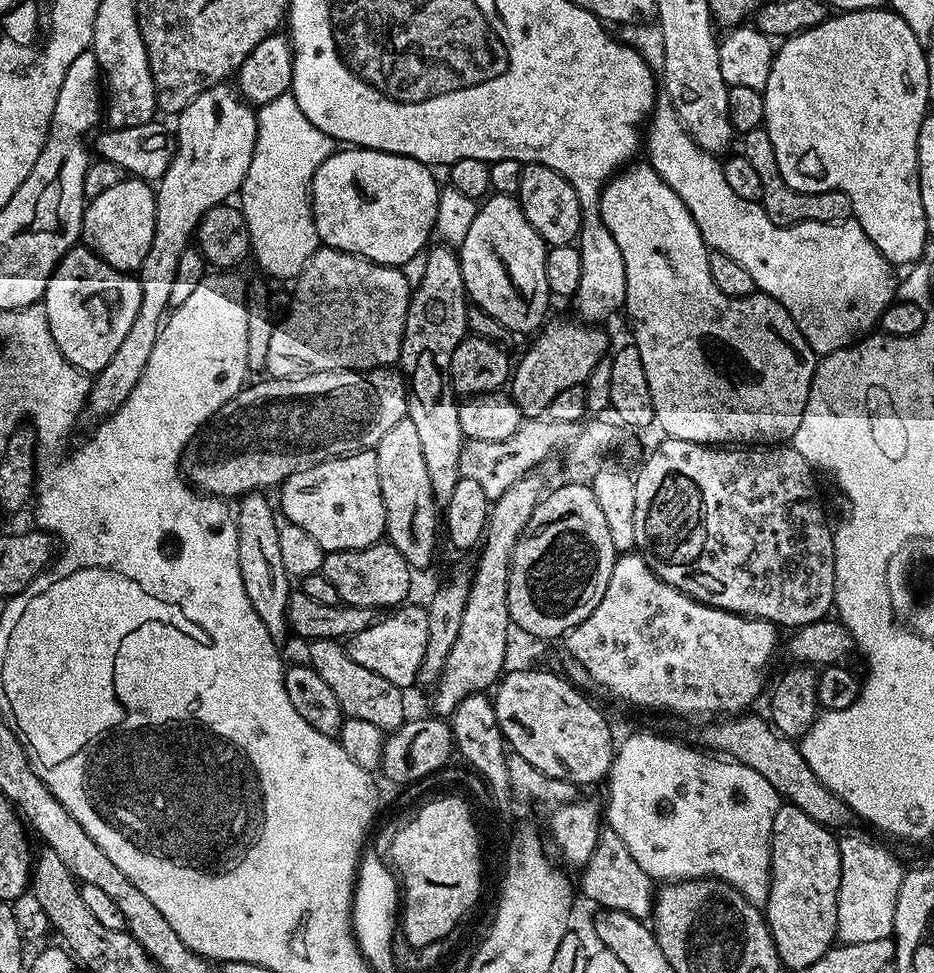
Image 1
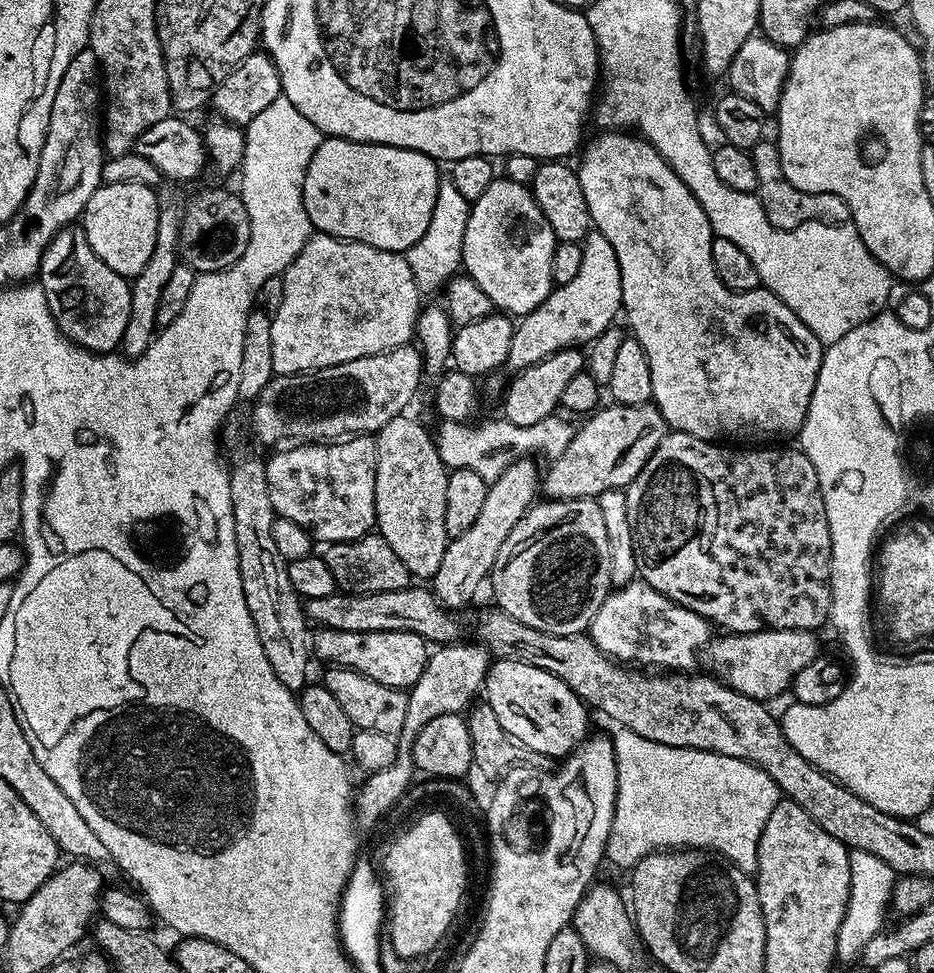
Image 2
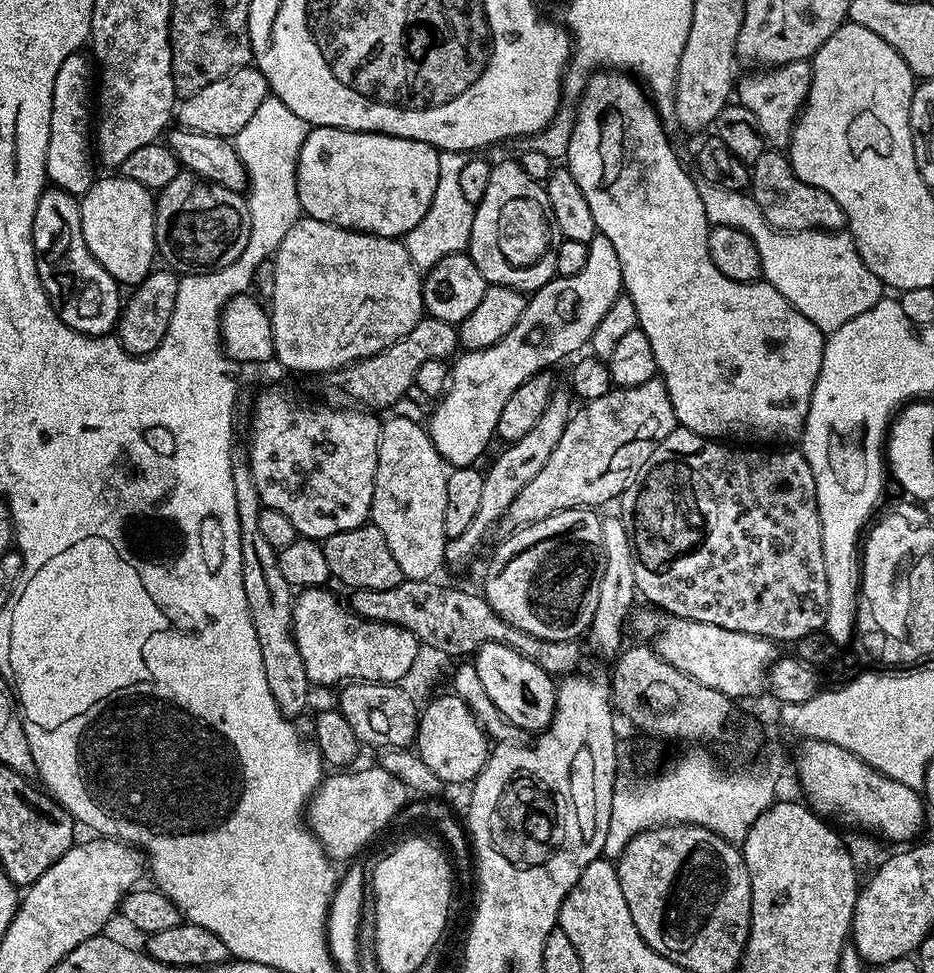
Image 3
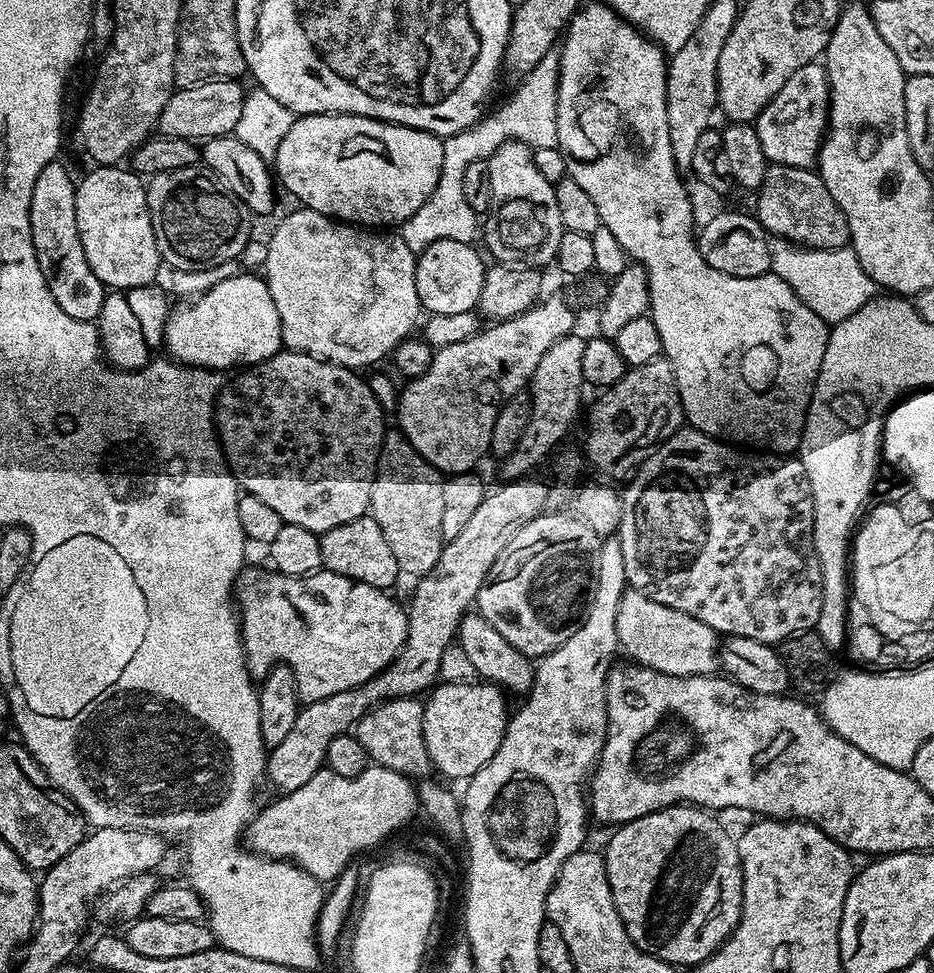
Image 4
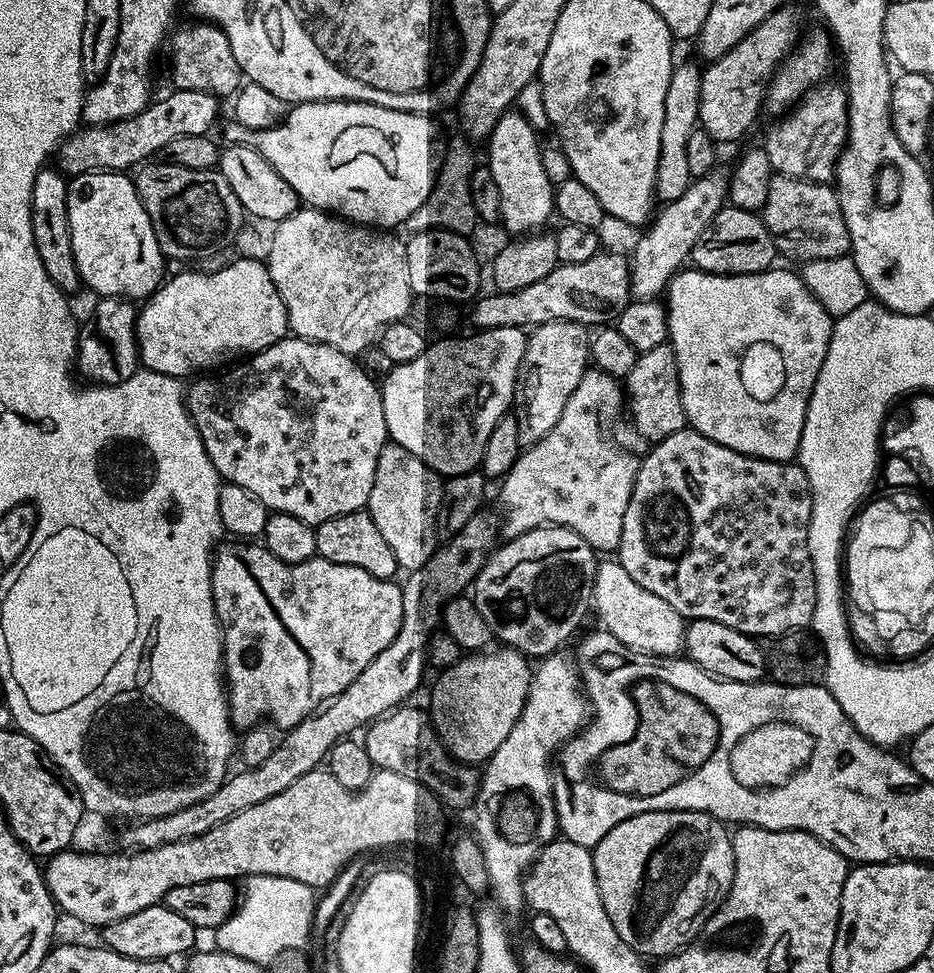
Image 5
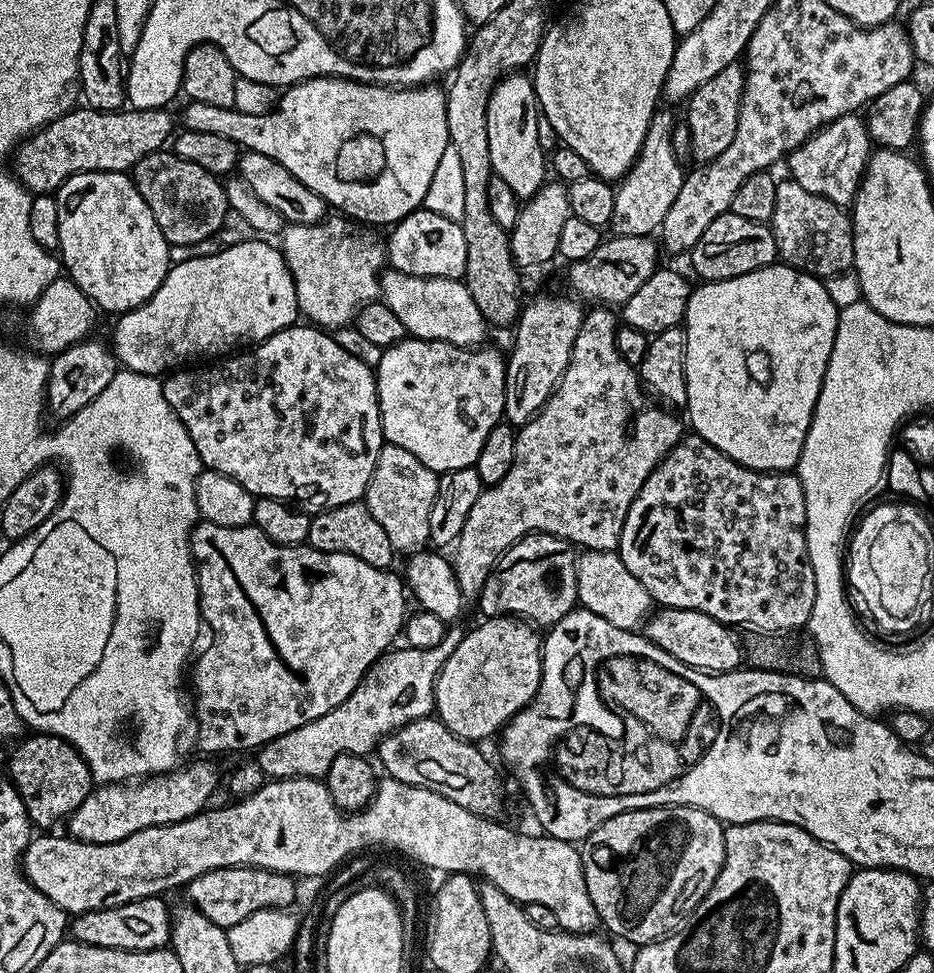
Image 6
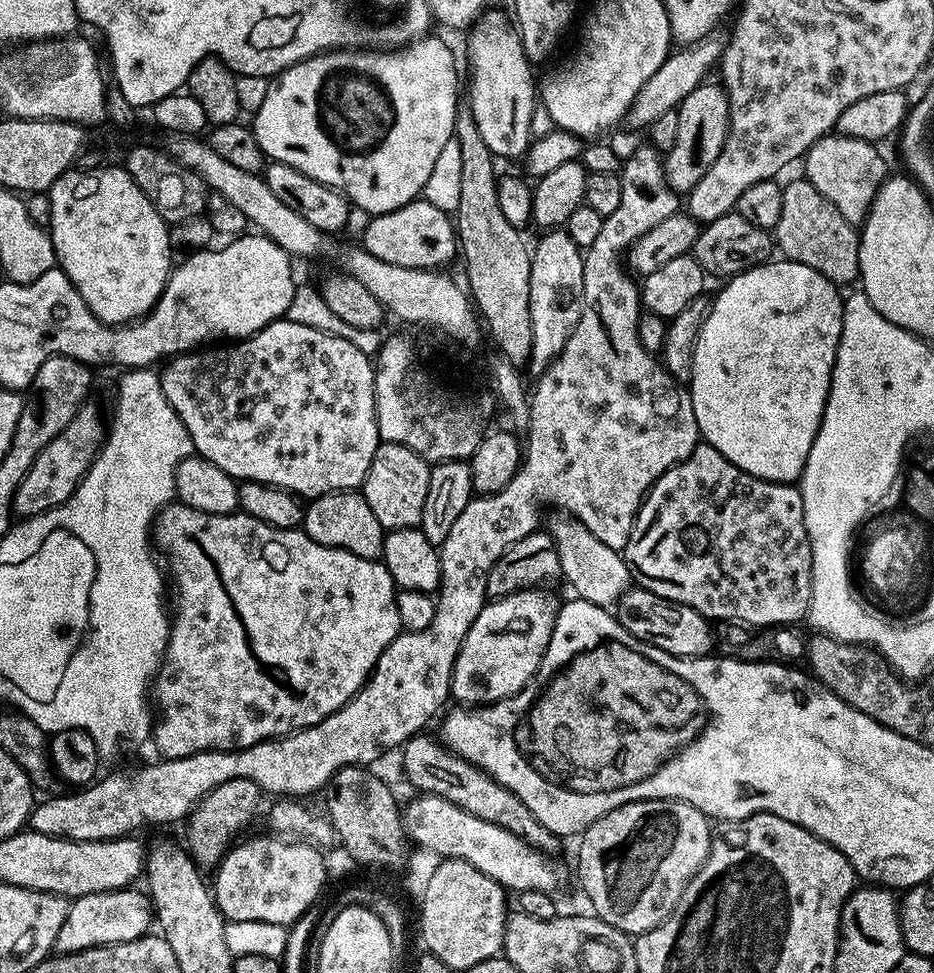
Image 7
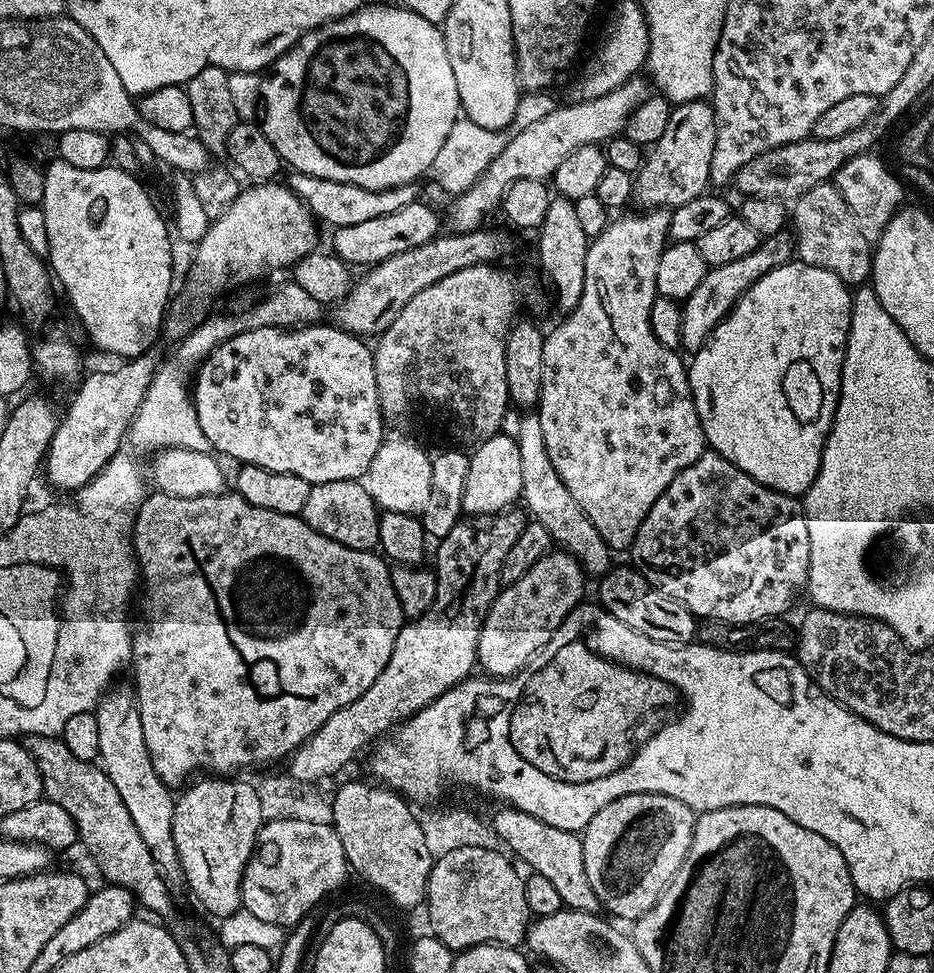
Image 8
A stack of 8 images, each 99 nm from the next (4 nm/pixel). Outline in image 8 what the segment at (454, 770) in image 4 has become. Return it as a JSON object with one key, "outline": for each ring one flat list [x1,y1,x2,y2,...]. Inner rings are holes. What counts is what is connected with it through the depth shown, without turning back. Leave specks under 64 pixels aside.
{"outline":[[563,550,549,551,518,582,501,587,496,601,484,616,476,658,479,667,493,678,514,676,562,626,573,610,581,607,586,573,572,555]]}

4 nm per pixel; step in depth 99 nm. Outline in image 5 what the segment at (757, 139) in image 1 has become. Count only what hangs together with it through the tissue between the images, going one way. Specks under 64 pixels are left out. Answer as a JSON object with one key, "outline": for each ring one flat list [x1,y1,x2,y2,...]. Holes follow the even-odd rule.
{"outline":[[773,175,762,219,781,257,789,256,792,260,807,262,829,260,851,253,850,230,842,214,840,197,832,184,815,184,793,176]]}

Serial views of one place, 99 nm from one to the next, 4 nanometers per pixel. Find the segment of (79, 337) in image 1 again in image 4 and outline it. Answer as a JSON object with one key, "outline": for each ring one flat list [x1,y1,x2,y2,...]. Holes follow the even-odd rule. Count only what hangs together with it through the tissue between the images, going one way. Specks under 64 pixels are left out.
{"outline":[[59,159,52,160,38,174,34,182,34,190,30,194,30,234,34,242,34,254,38,258,38,266,46,278,46,286,50,286,50,294,54,294,54,302,70,314,70,318,95,321,102,310,102,302,106,295,104,283,90,270,90,262,86,262,86,250,82,250,82,238,78,234,78,214,76,213,76,186,68,168,60,164]]}

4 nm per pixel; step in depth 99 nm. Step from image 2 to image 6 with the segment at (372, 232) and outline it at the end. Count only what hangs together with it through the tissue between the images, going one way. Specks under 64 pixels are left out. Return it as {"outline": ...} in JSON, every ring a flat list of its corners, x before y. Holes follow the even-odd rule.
{"outline":[[319,76,303,80,300,84,291,85,283,89,282,95,277,99,276,107,264,116,258,114,242,114,235,108,223,108,222,106,206,106,206,102,193,100,185,103,184,108,184,128,190,130,203,130,210,134,222,134,224,138,230,138,241,149,266,154,266,158,274,158,298,182,305,186,310,186,314,194,318,194,324,199,325,205,345,217,357,222,367,221,369,225,381,226,380,224,395,225,396,221,406,218,410,213,423,205,426,198,426,190,430,190,430,178,434,178,434,170,438,167,438,161,442,158,442,150,449,148,448,131,446,130,446,98,445,89,432,88,436,86,385,86,383,84,360,84,356,80,343,80,341,76]]}

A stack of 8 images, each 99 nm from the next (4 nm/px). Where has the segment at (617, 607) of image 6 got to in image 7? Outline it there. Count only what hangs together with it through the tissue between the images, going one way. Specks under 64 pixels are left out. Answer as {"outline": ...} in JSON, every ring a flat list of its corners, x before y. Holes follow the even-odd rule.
{"outline":[[552,514,556,516,547,517,546,531,556,543,558,550,558,562,560,563,560,576,579,599,596,604,599,608,611,609,619,601,620,597,630,587,628,575,628,564,623,555,615,552,606,542,598,542,582,522,578,522,567,514]]}

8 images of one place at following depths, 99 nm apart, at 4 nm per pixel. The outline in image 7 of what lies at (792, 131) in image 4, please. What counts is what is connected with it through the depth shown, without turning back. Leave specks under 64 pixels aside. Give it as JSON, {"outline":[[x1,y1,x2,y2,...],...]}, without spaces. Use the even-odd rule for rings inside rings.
{"outline":[[839,134,823,136,802,158,803,175,834,206,838,206,838,214,846,218,846,222,860,226,868,215,868,207,874,202,876,192,886,179,884,160,880,157,881,149,877,145]]}

